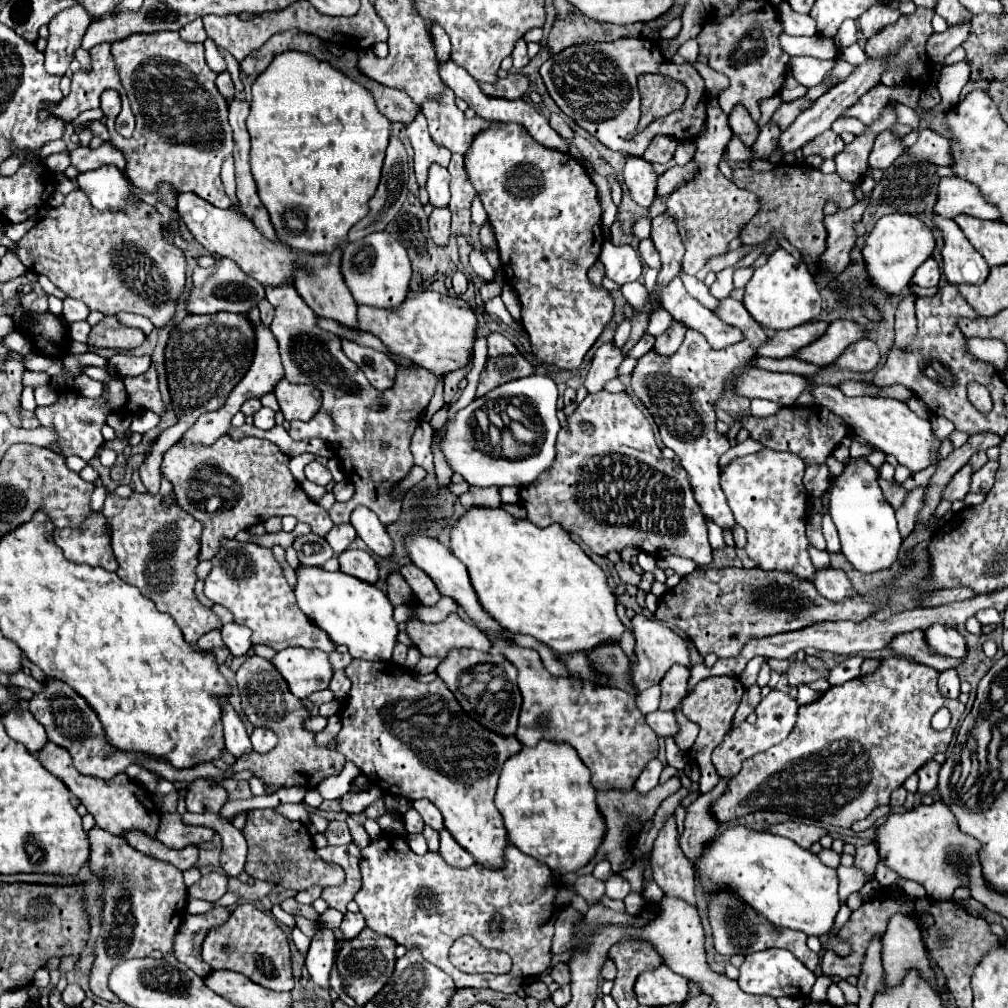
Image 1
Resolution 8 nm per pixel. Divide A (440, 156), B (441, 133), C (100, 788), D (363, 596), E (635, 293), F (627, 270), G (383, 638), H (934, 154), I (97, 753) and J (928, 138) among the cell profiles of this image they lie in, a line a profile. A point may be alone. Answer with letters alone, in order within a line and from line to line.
A
B
C
D G
E
F
H J
I

